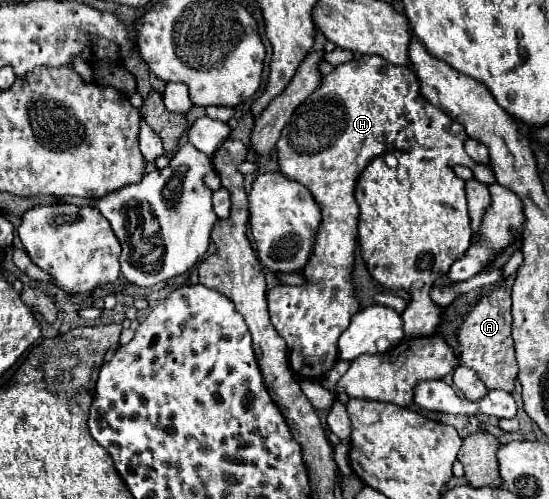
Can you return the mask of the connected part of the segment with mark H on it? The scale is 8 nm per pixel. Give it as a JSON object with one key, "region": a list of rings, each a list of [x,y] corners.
{"region":[[[359,56],[347,64],[337,66],[331,74],[321,78],[321,86],[295,110],[295,114],[283,128],[281,138],[277,142],[279,170],[285,176],[303,182],[303,186],[311,190],[311,194],[321,206],[323,220],[317,232],[317,240],[315,240],[315,248],[309,258],[309,264],[303,270],[307,284],[305,286],[275,286],[267,294],[267,302],[269,302],[271,324],[275,326],[279,336],[287,342],[289,362],[299,378],[321,378],[323,372],[335,364],[337,338],[349,326],[351,316],[359,310],[359,302],[353,296],[353,284],[351,284],[353,250],[355,250],[357,218],[359,218],[359,206],[355,200],[355,184],[357,184],[359,174],[365,170],[365,166],[373,158],[381,154],[387,154],[393,150],[415,152],[419,148],[425,152],[425,158],[441,156],[441,162],[445,162],[451,168],[457,164],[463,164],[471,168],[475,180],[483,184],[495,184],[495,174],[491,166],[489,164],[481,166],[479,162],[473,162],[467,156],[463,148],[465,140],[467,140],[465,128],[421,96],[415,72],[409,66],[389,64],[381,56]]]}

